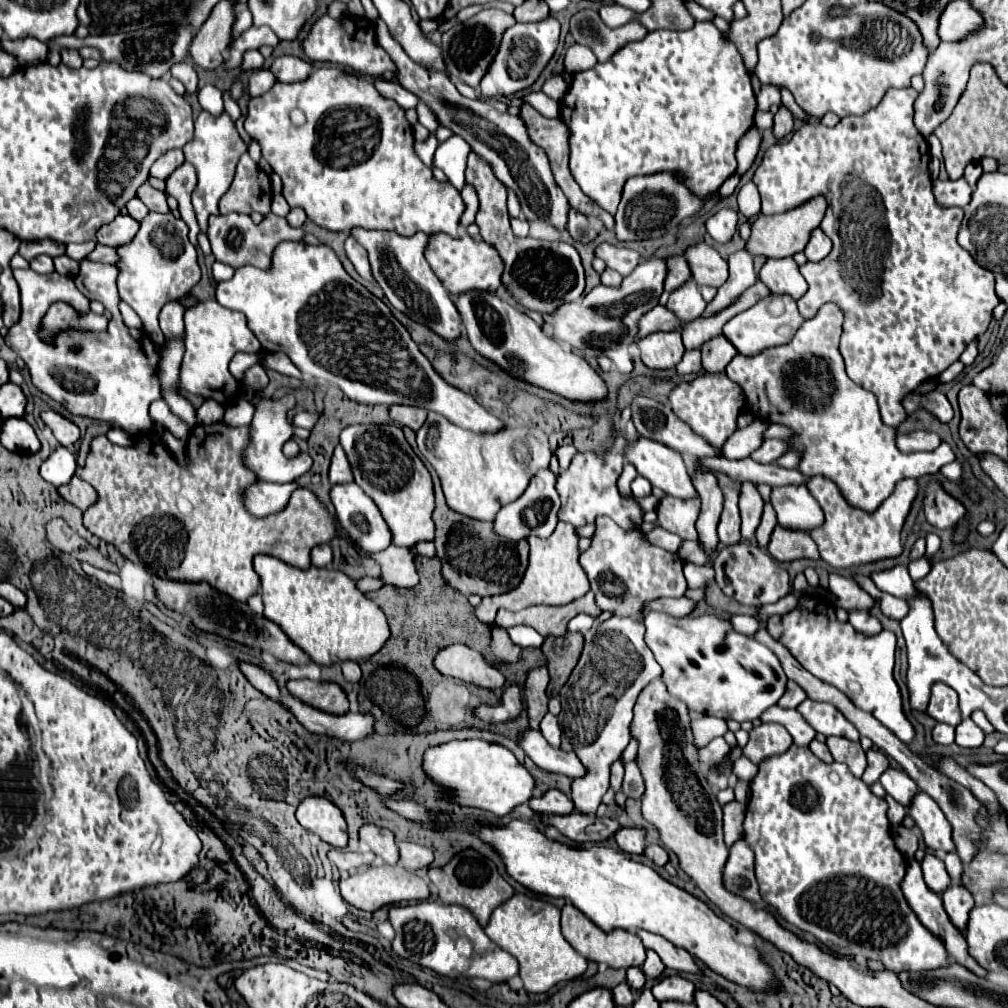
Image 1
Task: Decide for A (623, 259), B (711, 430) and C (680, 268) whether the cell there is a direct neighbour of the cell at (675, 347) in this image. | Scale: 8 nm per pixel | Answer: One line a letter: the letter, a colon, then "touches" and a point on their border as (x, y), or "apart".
A: apart
B: apart
C: apart

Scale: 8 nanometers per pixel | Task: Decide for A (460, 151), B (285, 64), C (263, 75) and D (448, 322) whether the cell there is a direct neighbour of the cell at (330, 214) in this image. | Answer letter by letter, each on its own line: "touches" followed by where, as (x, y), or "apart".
A: touches (453, 186)
B: touches (295, 81)
C: touches (264, 93)
D: touches (389, 230)

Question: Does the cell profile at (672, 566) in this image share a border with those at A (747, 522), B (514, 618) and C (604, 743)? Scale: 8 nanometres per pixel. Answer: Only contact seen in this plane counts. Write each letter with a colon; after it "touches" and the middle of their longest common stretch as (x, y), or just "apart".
A: apart
B: touches (595, 600)
C: touches (628, 616)

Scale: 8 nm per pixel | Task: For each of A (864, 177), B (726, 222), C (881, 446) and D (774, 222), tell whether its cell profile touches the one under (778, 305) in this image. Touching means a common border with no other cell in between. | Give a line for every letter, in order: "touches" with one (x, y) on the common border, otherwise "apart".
A: touches (799, 311)
B: apart
C: touches (772, 346)
D: apart

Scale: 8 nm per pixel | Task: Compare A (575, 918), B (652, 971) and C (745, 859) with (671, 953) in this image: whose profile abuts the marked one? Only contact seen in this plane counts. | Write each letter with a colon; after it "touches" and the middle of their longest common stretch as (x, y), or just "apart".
A: touches (640, 940)
B: touches (658, 956)
C: apart

